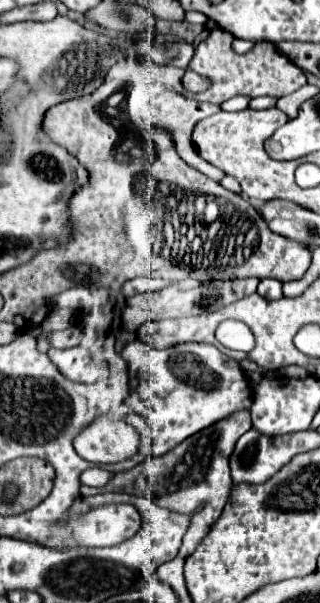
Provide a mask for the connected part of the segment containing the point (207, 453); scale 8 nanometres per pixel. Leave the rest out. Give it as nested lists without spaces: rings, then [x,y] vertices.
[[[240,409],[238,413],[232,413],[230,417],[226,417],[224,421],[218,421],[198,431],[198,435],[188,437],[186,441],[176,445],[172,451],[160,457],[150,457],[142,465],[130,471],[118,473],[104,487],[104,491],[124,491],[130,495],[144,495],[150,501],[154,501],[158,507],[166,507],[182,515],[192,515],[188,533],[184,535],[182,547],[178,553],[182,557],[188,557],[190,553],[194,553],[194,549],[202,543],[202,539],[210,533],[212,525],[222,515],[224,503],[228,501],[230,487],[232,487],[228,457],[234,451],[234,445],[240,439],[240,435],[244,435],[250,427],[252,427],[250,411]]]

